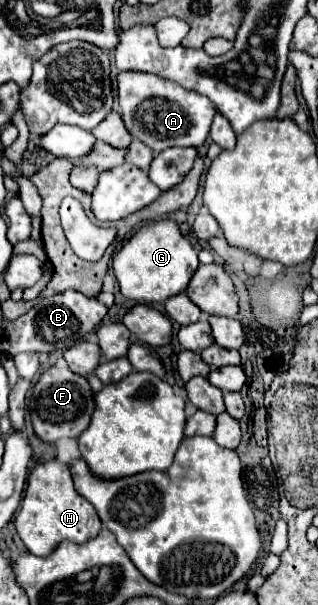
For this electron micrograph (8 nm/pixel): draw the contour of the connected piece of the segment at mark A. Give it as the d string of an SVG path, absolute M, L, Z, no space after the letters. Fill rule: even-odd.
M120 73L118 75L118 103L122 119L128 131L146 143L154 153L160 153L168 147L200 147L212 125L216 109L212 101L196 91L188 91L178 83L170 83L162 77L148 73Z

